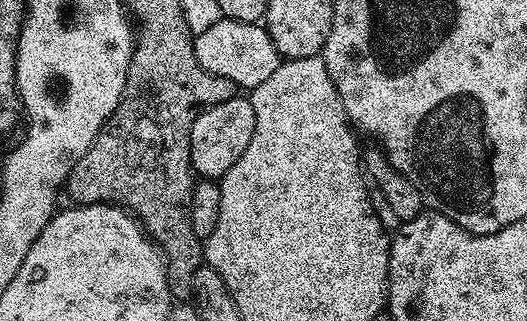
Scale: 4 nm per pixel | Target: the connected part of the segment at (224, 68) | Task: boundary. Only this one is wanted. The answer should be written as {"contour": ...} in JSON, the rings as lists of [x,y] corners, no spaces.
{"contour":[[[221,19],[195,36],[194,50],[200,67],[204,67],[206,73],[232,79],[232,83],[242,91],[255,89],[264,83],[264,79],[268,79],[280,64],[278,48],[272,43],[268,31],[258,23]]]}

